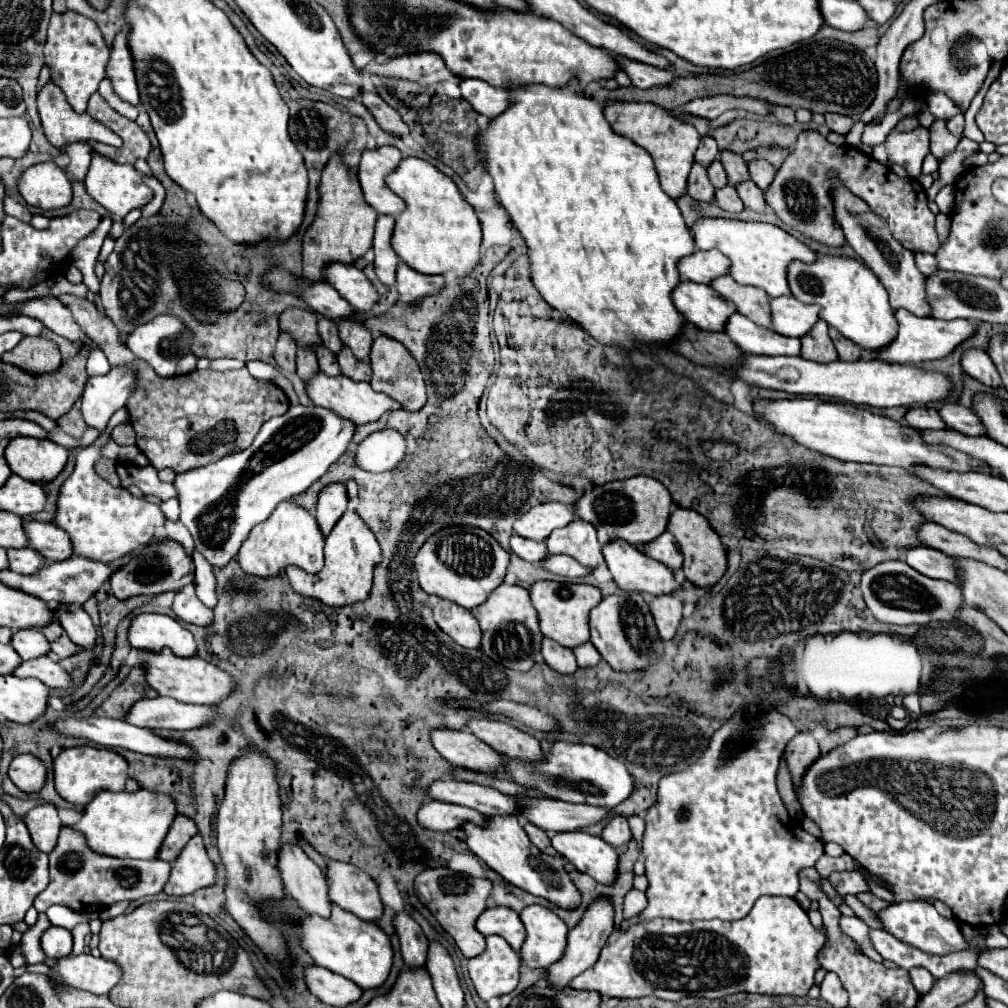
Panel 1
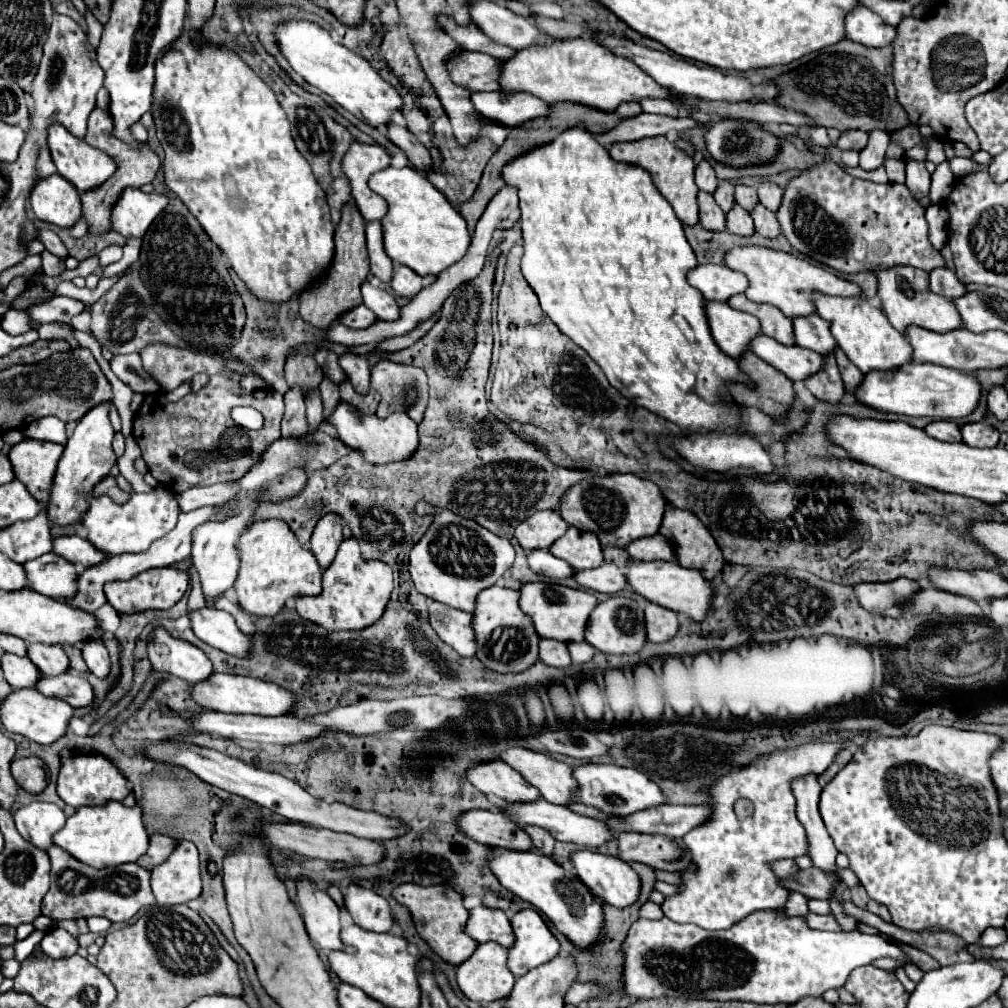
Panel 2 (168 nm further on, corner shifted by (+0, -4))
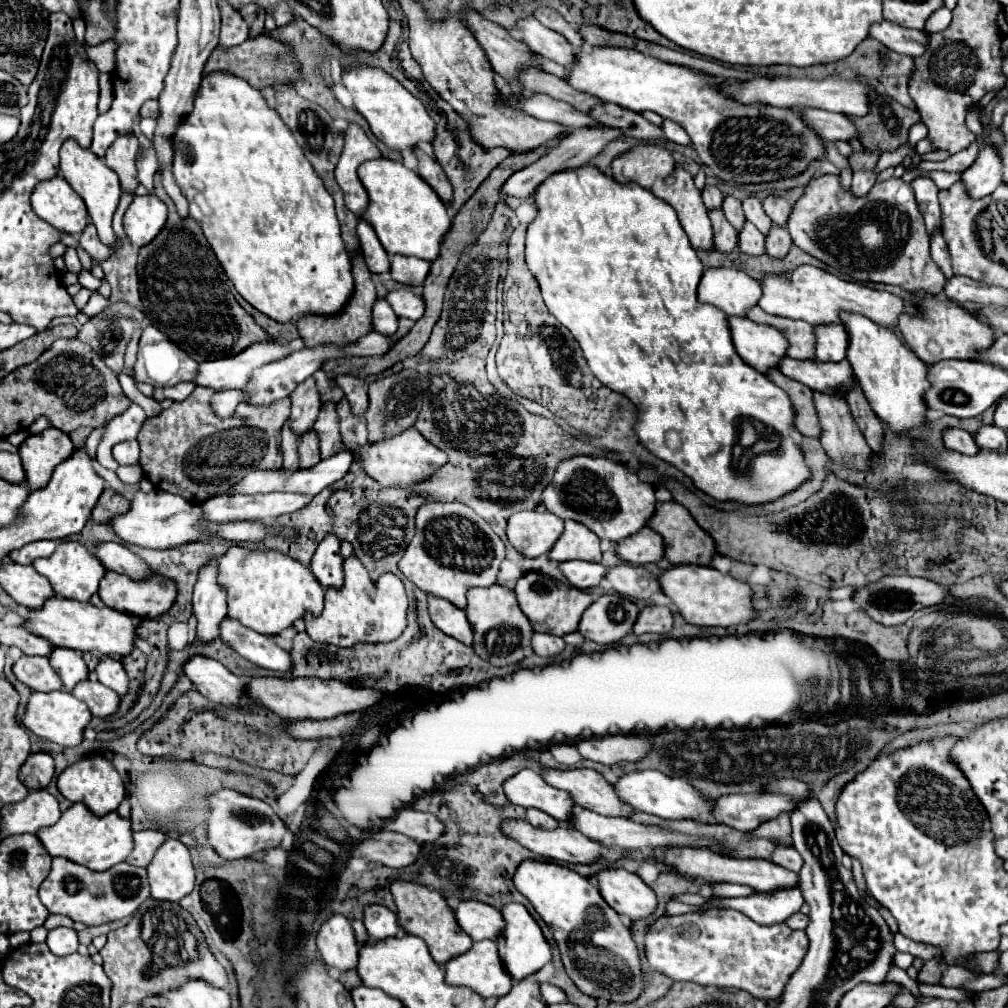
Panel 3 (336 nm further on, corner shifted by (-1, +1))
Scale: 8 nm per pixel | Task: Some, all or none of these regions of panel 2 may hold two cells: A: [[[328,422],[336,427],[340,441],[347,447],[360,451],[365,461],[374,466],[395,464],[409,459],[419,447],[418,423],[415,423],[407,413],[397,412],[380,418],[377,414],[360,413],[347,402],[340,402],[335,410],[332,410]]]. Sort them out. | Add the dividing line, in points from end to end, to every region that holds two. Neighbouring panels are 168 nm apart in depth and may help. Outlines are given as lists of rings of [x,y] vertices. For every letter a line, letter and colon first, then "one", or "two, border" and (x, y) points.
A: one

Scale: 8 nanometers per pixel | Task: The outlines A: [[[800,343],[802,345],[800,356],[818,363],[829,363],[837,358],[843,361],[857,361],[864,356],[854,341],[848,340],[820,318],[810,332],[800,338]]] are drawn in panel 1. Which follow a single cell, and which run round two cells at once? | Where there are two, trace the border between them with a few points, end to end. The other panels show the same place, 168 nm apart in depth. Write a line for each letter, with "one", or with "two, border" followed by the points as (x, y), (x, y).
A: two, border (829, 327), (827, 334), (834, 345), (838, 357)

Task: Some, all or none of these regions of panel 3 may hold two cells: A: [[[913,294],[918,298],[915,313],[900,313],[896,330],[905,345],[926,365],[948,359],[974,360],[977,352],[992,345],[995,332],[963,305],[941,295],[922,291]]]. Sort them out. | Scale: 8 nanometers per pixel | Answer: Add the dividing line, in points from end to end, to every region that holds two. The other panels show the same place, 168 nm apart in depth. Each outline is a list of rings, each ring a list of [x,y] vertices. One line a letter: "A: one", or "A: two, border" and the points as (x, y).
A: one

